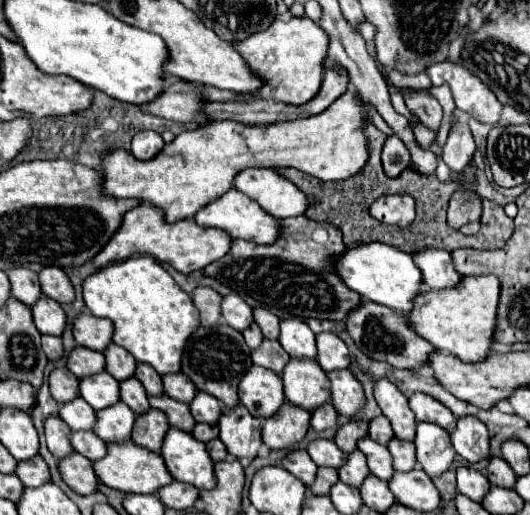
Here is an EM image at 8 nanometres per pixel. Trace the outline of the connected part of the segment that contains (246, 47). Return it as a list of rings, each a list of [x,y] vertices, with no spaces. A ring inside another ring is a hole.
[[[291,17],[289,21],[275,19],[267,31],[259,31],[247,41],[233,43],[239,49],[241,57],[259,73],[267,77],[267,85],[255,97],[275,99],[285,103],[307,103],[311,101],[323,83],[323,61],[329,49],[329,35],[309,17]]]

